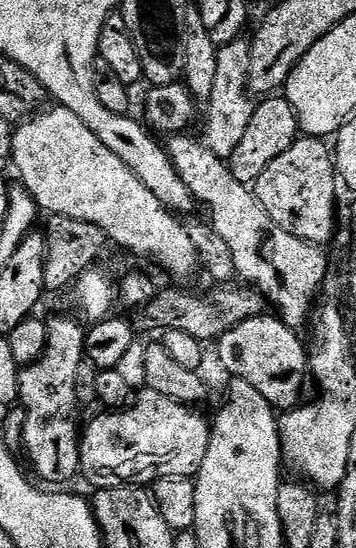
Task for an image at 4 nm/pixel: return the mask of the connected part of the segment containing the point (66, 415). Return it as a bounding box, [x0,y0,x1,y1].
[18,315,87,483]

